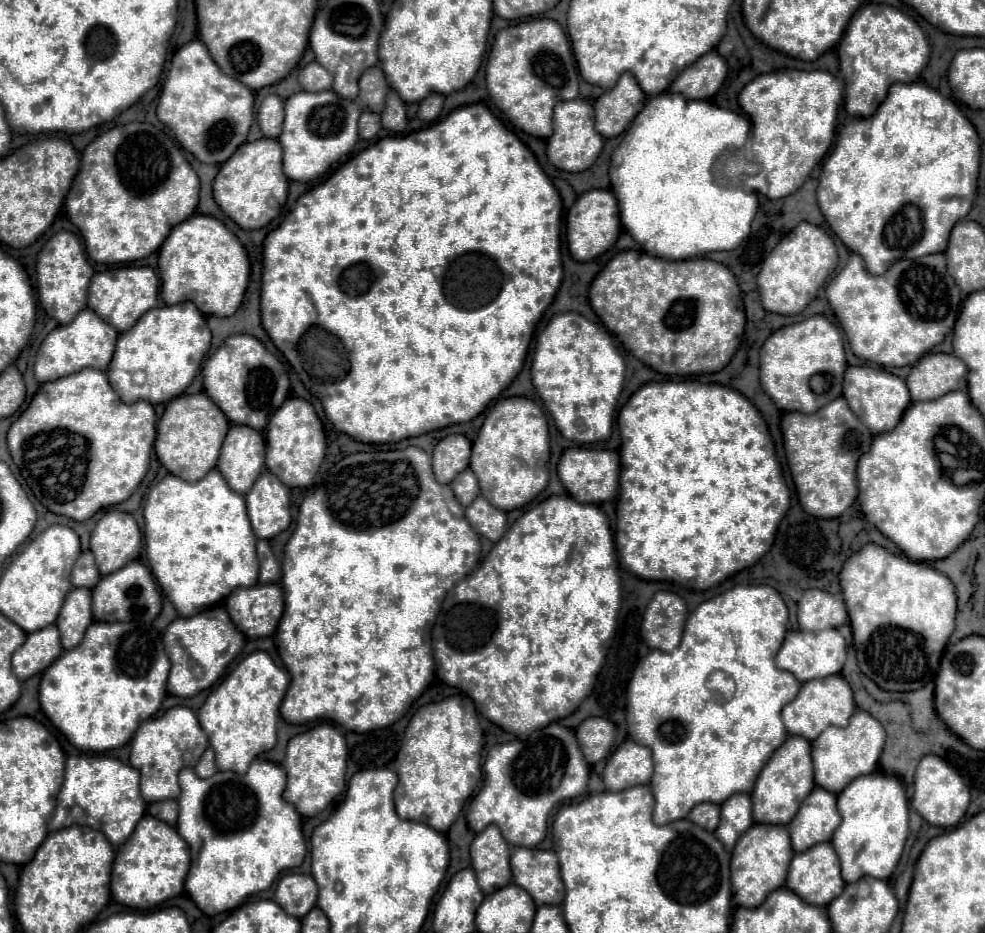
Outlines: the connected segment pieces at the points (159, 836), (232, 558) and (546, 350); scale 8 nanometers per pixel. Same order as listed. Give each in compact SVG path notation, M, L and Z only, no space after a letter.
M145 815L133 835L119 847L113 873L111 873L111 895L117 903L131 909L151 909L167 899L183 893L185 875L189 871L189 847L179 837L175 827L161 819Z
M211 469L195 483L183 481L177 475L167 475L149 491L142 508L148 566L181 617L193 617L205 607L221 603L233 589L251 587L257 583L257 537L251 531L245 497L231 491L217 469Z
M559 313L559 315L555 315L549 323L547 323L547 327L537 335L537 345L535 345L535 350L532 352L532 363L531 364L531 381L533 377L533 387L535 393L533 397L527 397L534 400L537 404L539 404L542 408L542 401L545 403L545 407L547 407L547 411L553 415L553 419L557 421L555 425L557 425L557 429L561 431L561 435L563 437L567 437L567 439L577 439L579 443L595 443L595 441L605 441L605 439L609 439L611 437L611 427L613 427L613 413L615 413L615 405L617 405L617 399L619 399L619 393L621 393L621 389L623 389L623 379L625 379L625 361L623 361L623 355L617 351L617 347L615 347L615 343L613 343L613 337L611 337L611 333L607 331L607 329L603 329L603 327L599 327L599 325L595 325L595 323L591 323L591 321L587 321L583 315L579 315L579 313Z

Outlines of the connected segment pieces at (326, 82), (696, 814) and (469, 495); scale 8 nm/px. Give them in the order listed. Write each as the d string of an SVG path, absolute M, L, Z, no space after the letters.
M313 61L299 73L299 83L305 91L327 91L333 85L333 77L325 67Z
M699 803L699 805L695 805L691 809L689 819L695 825L699 825L699 827L703 827L703 829L713 833L717 823L719 823L719 805L715 805L715 803Z
M471 469L459 473L453 483L451 483L451 489L455 491L455 497L459 499L459 503L463 507L469 507L473 503L473 499L479 495L479 485L477 485L477 477Z

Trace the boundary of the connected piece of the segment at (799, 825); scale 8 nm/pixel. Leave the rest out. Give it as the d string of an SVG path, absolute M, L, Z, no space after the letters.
M815 787L811 795L801 803L795 819L791 819L787 825L793 851L799 853L815 843L829 841L839 823L841 819L835 803L835 793Z

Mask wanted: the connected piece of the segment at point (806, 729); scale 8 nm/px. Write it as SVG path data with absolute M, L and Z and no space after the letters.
M829 675L823 679L813 679L803 683L799 695L783 707L781 717L789 735L799 735L813 741L821 731L825 731L831 725L845 727L853 711L855 711L855 701L851 687L841 675Z

